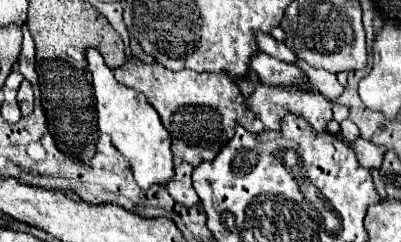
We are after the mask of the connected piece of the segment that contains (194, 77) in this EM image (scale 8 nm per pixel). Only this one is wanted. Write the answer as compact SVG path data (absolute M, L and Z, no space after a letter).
M129 60L115 70L115 78L119 80L119 84L141 92L157 110L163 126L171 132L175 164L189 162L191 166L199 166L205 160L213 160L221 152L221 148L235 136L237 124L245 126L251 134L261 134L265 130L261 120L257 120L257 116L253 116L253 112L247 108L247 102L237 84L223 72L173 72L157 62L143 64L139 60Z

